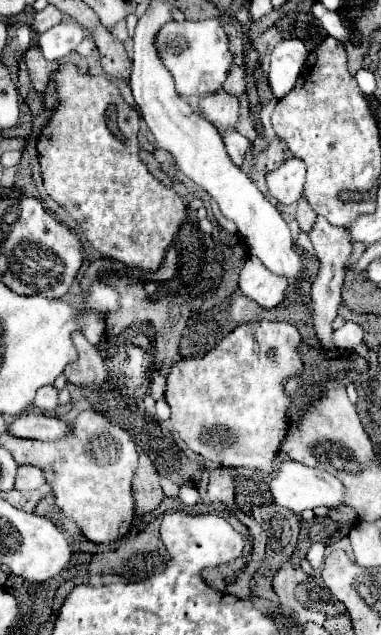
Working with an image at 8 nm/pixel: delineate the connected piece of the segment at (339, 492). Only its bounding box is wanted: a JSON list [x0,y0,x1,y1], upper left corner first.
[270,460,346,514]

